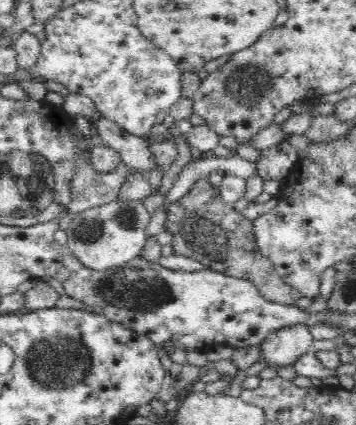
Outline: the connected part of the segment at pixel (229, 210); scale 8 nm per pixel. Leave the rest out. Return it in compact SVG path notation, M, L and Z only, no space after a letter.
M207 176L199 179L190 188L190 191L171 205L167 211L168 217L165 220L164 230L171 233L170 244L175 255L199 261L199 263L203 263L204 268L215 272L248 280L257 287L263 298L266 298L269 302L295 306L295 302L299 300L300 296L294 292L293 288L287 286L283 279L277 278L272 262L267 257L264 257L257 248L253 221L247 219L241 211L237 211L232 204L223 201L220 196L220 187L212 185Z

